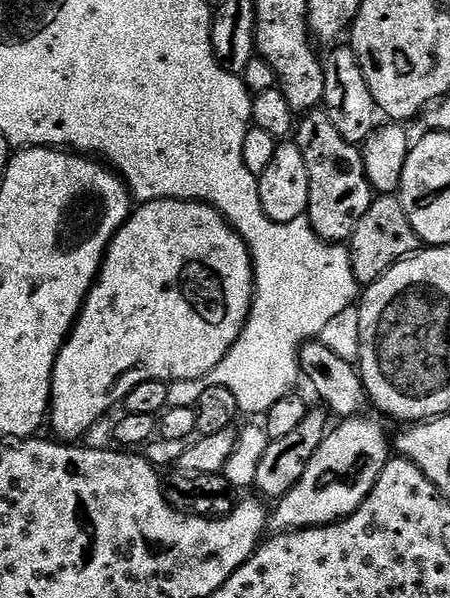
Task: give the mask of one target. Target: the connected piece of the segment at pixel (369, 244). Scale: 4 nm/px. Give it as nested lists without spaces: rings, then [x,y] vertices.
[[[381,194],[373,199],[367,214],[359,218],[359,226],[355,226],[347,247],[358,285],[368,286],[374,284],[387,270],[391,270],[391,266],[395,266],[406,256],[414,255],[418,251],[419,241],[411,222],[407,222],[407,214],[401,209],[398,197]]]

